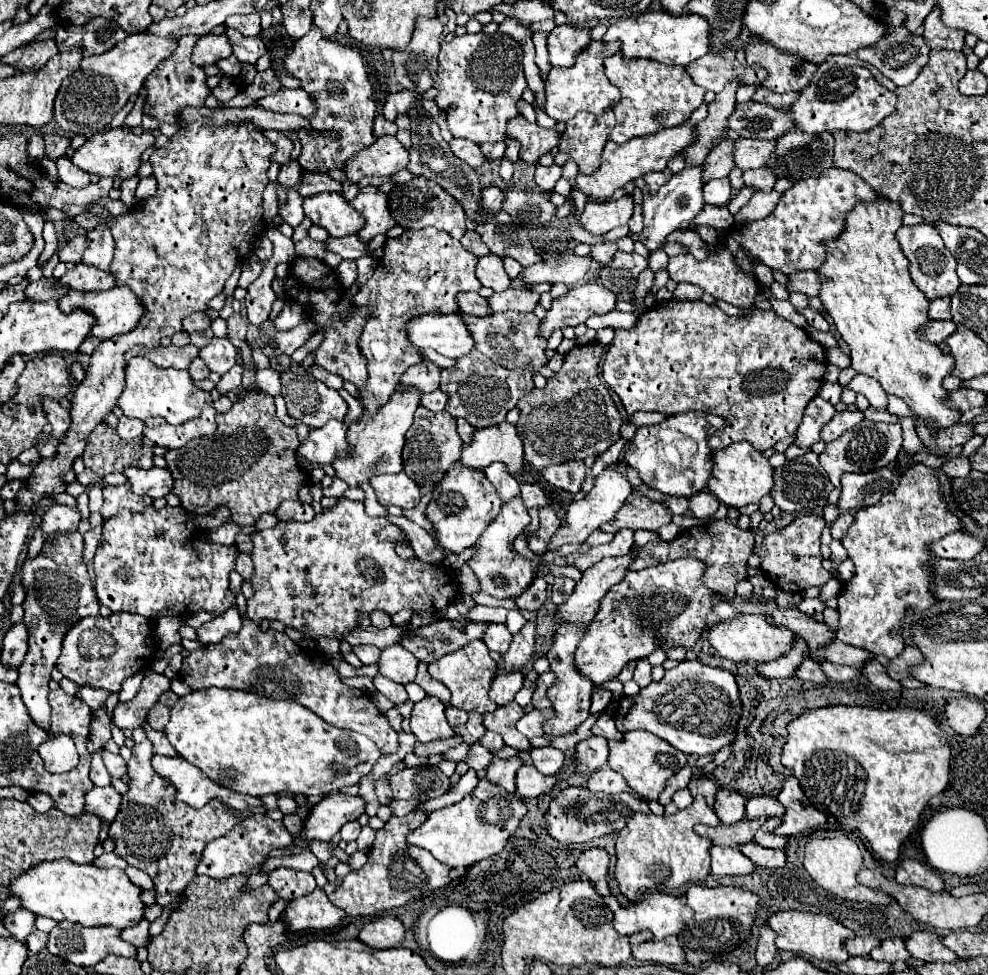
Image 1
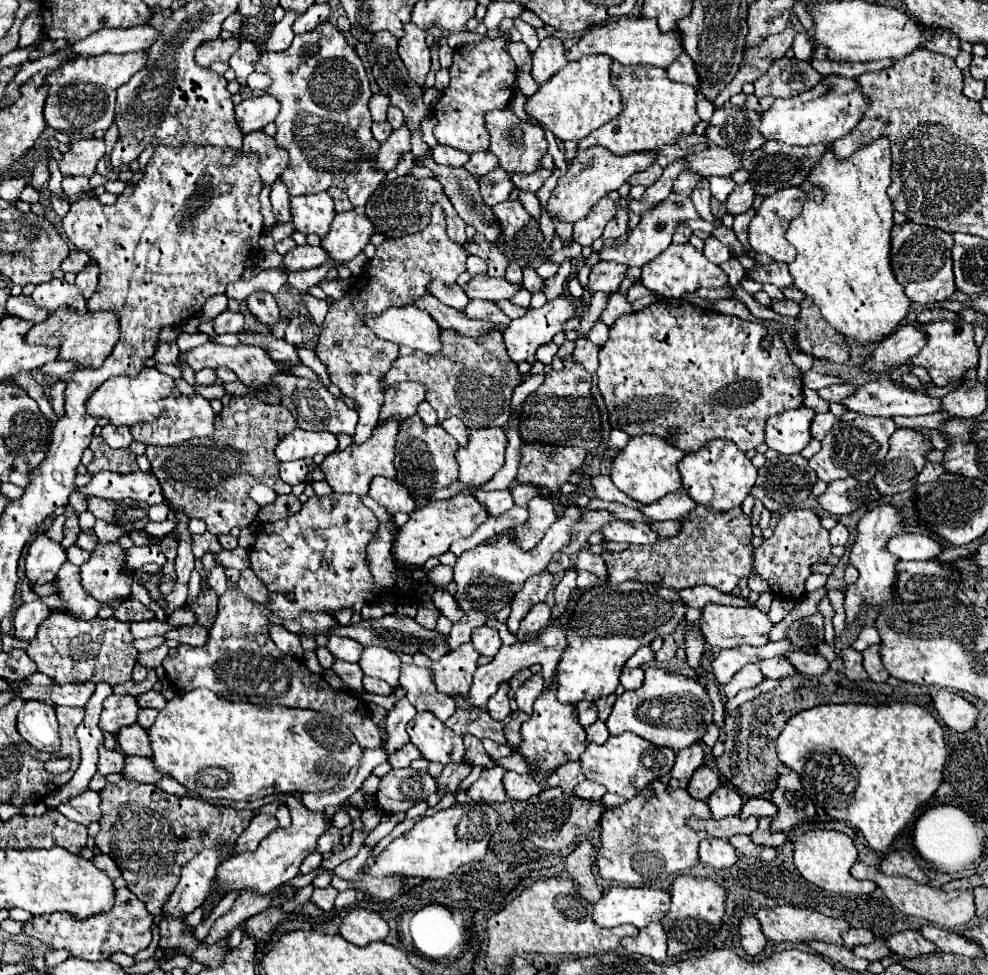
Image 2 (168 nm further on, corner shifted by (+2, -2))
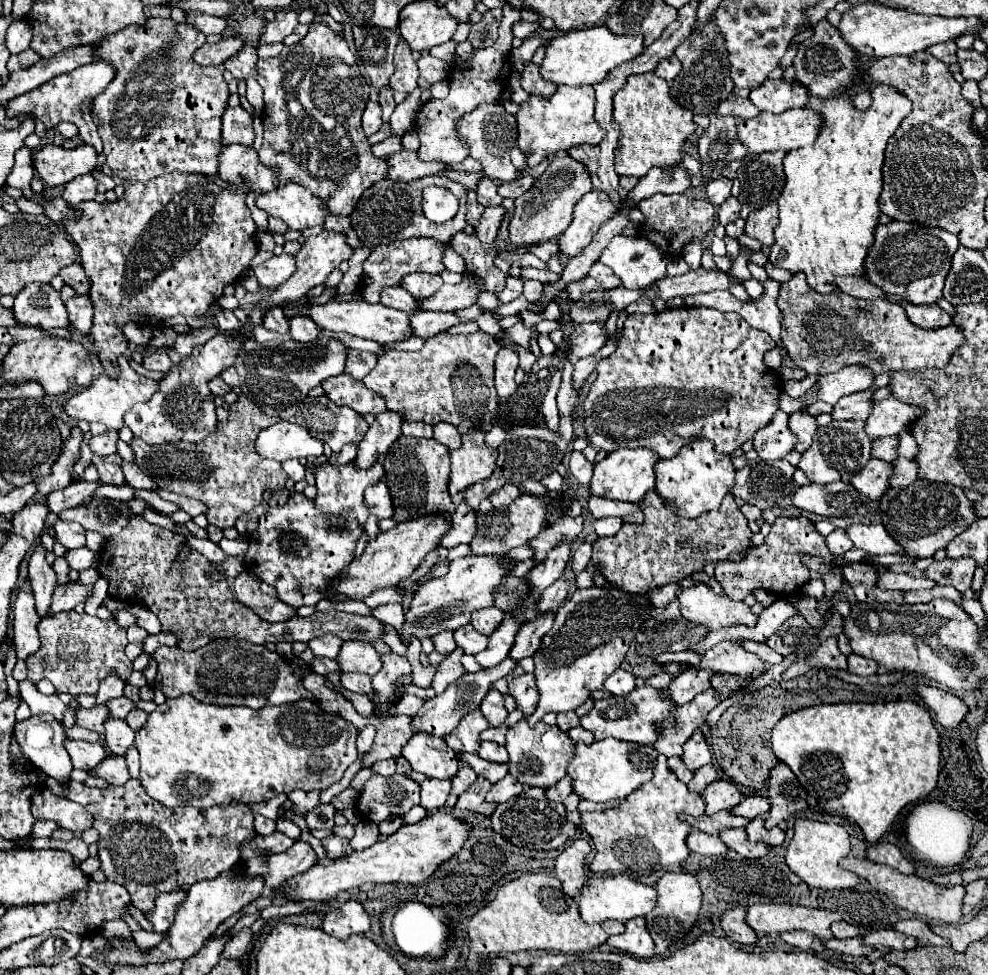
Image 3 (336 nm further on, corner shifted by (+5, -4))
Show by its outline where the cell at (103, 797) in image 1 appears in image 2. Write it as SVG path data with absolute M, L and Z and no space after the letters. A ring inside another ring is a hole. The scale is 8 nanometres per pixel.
M86 790L80 796L74 796L66 802L62 802L56 808L60 814L64 814L68 820L78 822L82 826L90 826L92 822L98 822L102 818L100 812L100 796L94 790Z

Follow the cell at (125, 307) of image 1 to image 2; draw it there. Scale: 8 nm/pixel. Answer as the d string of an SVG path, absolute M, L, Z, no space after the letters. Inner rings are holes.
M62 308L60 312L54 312L48 320L34 324L24 340L28 344L42 344L42 346L58 348L58 360L72 360L76 366L100 368L100 364L104 362L104 356L112 352L118 336L120 336L118 320L112 312L76 316L74 312L68 312L68 308Z

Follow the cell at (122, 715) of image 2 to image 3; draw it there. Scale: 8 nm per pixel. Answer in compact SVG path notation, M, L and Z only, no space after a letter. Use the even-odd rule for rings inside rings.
M95 706L95 708L87 708L87 710L79 710L77 712L77 724L83 728L89 728L93 732L99 732L101 736L105 734L105 720L109 718L109 708L107 706Z

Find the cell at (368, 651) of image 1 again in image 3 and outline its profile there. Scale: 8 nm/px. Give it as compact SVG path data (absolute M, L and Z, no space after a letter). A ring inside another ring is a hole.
M329 634L329 636L319 636L319 638L313 638L307 646L317 654L317 656L323 656L323 658L331 658L331 660L337 660L337 654L341 652L341 638Z

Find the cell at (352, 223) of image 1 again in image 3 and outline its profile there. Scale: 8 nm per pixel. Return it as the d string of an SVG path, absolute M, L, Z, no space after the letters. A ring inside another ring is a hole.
M285 184L263 194L257 200L257 206L269 216L281 218L291 230L323 226L325 216L329 214L325 206L321 206L321 198L313 198L313 194L299 184Z

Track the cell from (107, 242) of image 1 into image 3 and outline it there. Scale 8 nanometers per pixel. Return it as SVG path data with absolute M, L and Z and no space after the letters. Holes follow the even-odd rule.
M75 294L71 300L65 302L65 306L69 310L71 326L87 334L93 324L93 304L91 304L89 294Z

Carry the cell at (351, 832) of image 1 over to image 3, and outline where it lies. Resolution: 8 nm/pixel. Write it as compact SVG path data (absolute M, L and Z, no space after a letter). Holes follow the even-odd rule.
M297 840L287 852L273 854L267 860L263 860L263 858L245 860L247 872L251 876L261 874L265 878L267 888L281 886L281 882L285 882L285 878L297 876L297 874L309 870L309 866L313 866L313 864L315 864L315 850L305 840Z

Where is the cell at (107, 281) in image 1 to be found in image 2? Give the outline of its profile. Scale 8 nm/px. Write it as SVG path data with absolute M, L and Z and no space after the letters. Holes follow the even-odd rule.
M52 278L50 282L38 284L30 298L38 308L44 308L48 314L54 314L60 306L68 306L78 316L86 314L86 300L84 296L80 296L80 288L68 284L66 280Z

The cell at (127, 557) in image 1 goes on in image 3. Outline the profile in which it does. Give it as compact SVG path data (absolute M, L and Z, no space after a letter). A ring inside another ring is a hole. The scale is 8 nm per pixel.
M81 582L59 584L53 592L49 614L73 610L77 604L85 604L91 598L91 594L93 594L93 586L87 586L87 584L81 584Z

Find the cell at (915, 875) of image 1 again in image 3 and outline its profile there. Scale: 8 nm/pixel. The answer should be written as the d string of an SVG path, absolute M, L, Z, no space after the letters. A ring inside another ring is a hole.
M871 844L867 848L867 858L875 864L891 866L903 874L915 874L915 866L909 860L905 860L901 850L893 844Z

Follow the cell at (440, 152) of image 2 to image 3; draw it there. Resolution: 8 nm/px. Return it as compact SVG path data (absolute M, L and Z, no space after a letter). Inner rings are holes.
M407 150L391 154L387 158L387 164L389 164L387 176L391 180L401 180L401 182L411 182L411 180L431 176L431 174L437 174L437 172L449 168L441 162L425 162L425 160L417 158L415 152L407 152Z

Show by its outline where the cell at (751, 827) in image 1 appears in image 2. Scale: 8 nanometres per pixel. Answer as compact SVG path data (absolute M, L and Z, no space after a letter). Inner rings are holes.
M692 816L688 820L688 826L694 830L706 830L708 836L714 836L714 838L730 838L734 834L752 834L758 828L758 818L748 816L746 820L742 820L740 816L728 816L722 820L714 820L714 818L700 820Z

